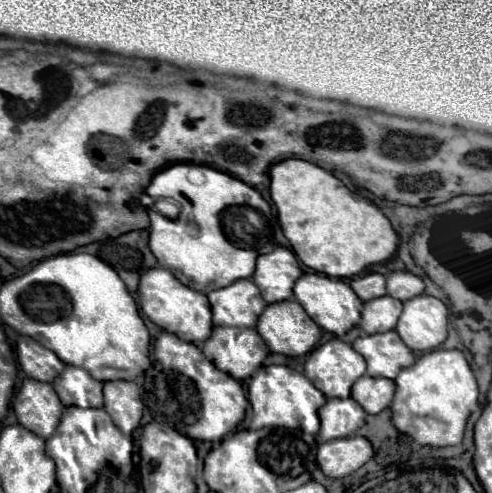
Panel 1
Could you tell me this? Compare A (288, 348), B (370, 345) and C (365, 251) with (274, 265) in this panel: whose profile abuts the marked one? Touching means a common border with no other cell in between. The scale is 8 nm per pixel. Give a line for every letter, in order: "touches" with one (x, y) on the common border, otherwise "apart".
A: touches (279, 301)
B: apart
C: touches (296, 256)

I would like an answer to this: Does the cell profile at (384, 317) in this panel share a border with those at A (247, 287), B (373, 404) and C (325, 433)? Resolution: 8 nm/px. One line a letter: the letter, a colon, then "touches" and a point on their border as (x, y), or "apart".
A: apart
B: apart
C: apart

